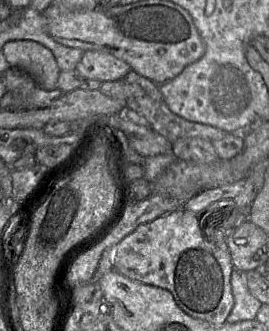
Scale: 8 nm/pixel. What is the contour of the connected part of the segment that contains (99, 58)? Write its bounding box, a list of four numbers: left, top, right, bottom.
[75,50,132,82]

